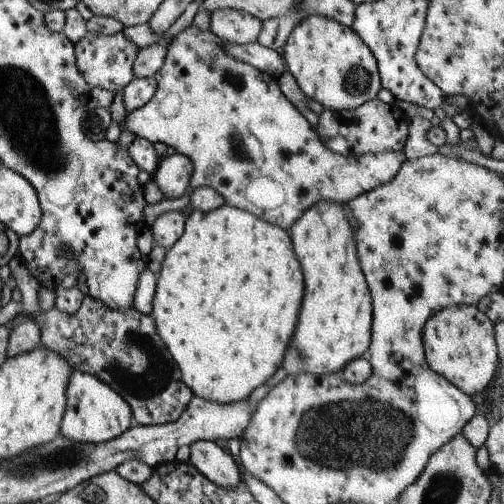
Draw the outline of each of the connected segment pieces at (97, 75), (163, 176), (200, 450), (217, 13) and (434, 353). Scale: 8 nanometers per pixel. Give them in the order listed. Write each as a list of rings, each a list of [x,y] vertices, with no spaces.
[[[87,31],[80,41],[73,43],[74,63],[87,86],[116,93],[135,76],[132,64],[138,48],[122,33],[105,35]]]
[[[179,153],[165,155],[158,162],[153,180],[165,199],[179,198],[190,184],[191,161]]]
[[[195,441],[189,450],[189,464],[213,484],[233,488],[240,481],[236,458],[213,441]]]
[[[217,9],[210,14],[208,30],[221,41],[244,45],[255,43],[261,21],[249,13],[233,9]]]
[[[446,306],[431,313],[423,323],[421,338],[425,360],[434,373],[471,398],[488,394],[499,368],[494,324],[476,306]]]

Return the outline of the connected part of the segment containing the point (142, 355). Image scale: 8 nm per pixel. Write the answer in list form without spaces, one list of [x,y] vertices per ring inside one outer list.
[[[17,256],[6,264],[15,288],[21,294],[21,308],[29,321],[38,326],[40,344],[63,357],[73,370],[98,378],[114,390],[132,410],[135,424],[160,425],[173,422],[193,396],[184,385],[180,370],[166,346],[156,333],[154,320],[135,309],[114,311],[101,302],[84,295],[79,308],[71,314],[58,311],[54,306],[46,311],[37,310],[38,282],[28,273]]]

